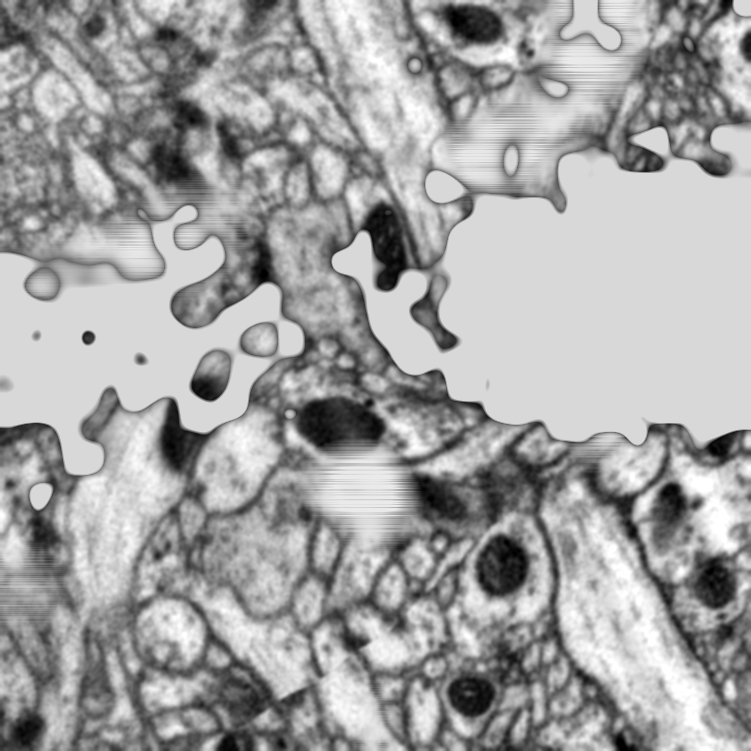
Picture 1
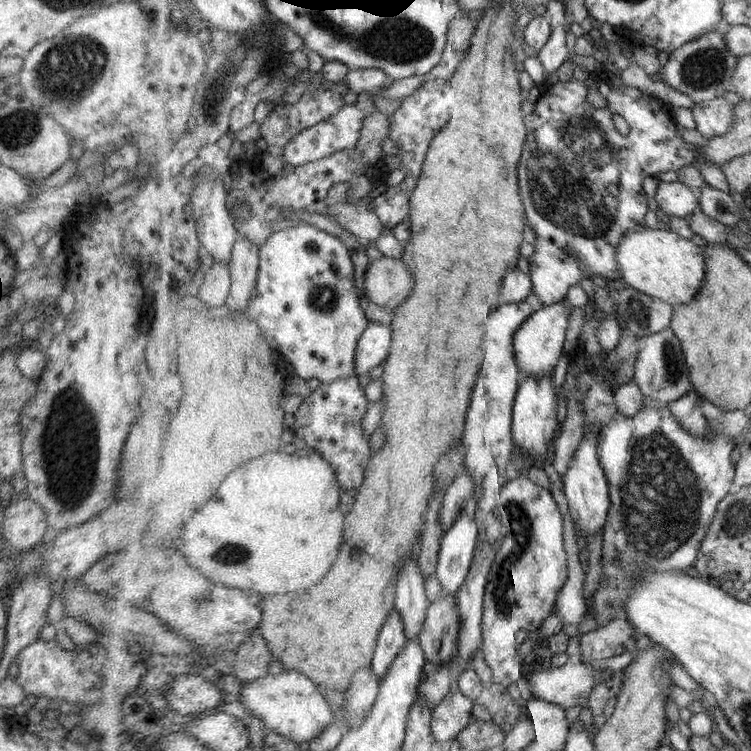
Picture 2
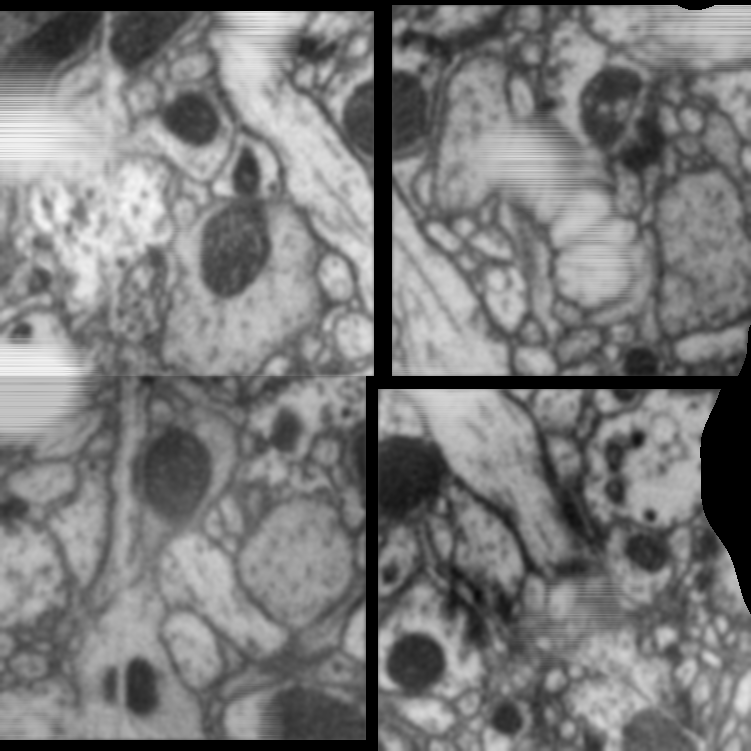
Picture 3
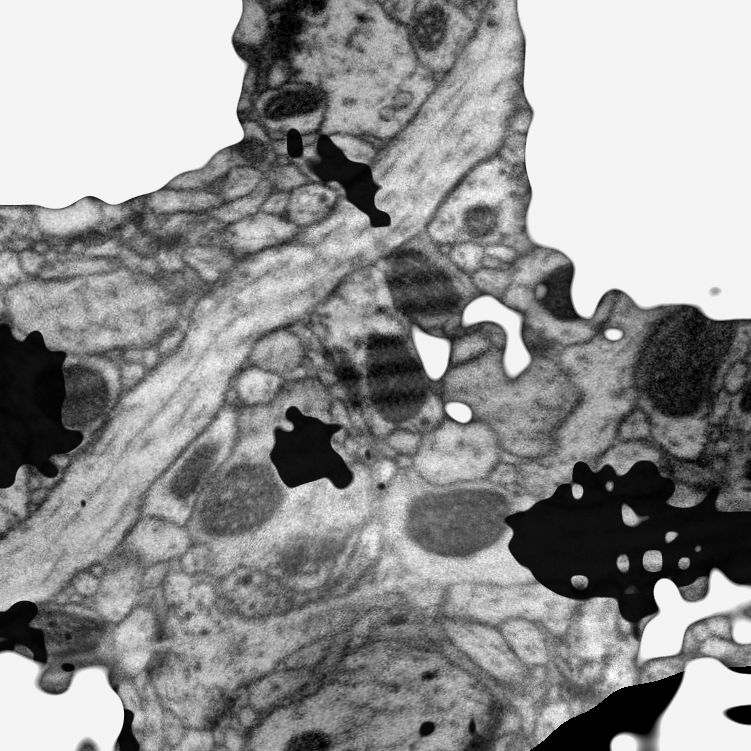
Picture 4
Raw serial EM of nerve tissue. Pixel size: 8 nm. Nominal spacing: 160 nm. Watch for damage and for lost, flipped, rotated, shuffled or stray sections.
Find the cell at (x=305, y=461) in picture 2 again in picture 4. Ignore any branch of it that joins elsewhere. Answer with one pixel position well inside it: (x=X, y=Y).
(x=461, y=449)

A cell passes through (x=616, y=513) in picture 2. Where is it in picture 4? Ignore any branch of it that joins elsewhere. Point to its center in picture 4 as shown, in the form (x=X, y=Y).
(x=375, y=84)

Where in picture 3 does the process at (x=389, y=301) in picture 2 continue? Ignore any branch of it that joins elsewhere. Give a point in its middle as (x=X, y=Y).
(x=358, y=338)

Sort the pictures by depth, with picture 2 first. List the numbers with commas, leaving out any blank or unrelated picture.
2, 1, 4, 3

